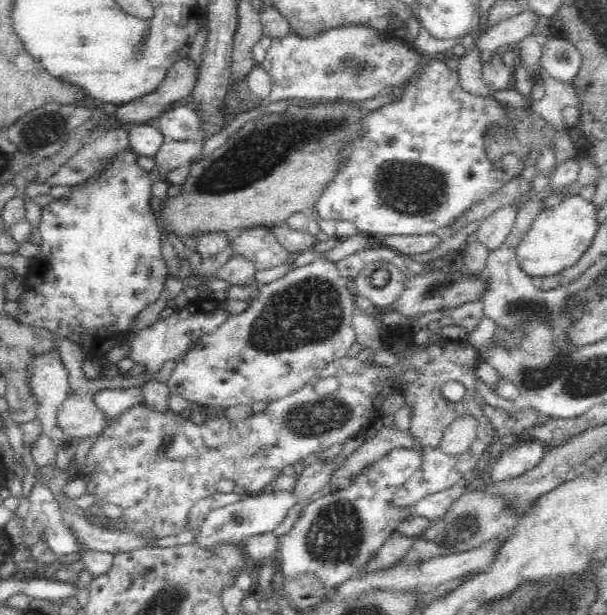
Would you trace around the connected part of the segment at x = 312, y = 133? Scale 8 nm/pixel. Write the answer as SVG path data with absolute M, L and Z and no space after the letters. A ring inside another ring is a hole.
M304 101L310 105L286 105L282 113L265 113L248 119L234 131L224 145L200 159L190 168L181 192L176 197L164 200L158 216L161 228L166 226L169 234L178 236L201 236L210 231L225 231L239 228L277 225L284 223L295 213L308 212L314 207L326 187L344 169L342 151L352 143L368 135L366 117L370 110L358 107L350 101Z

